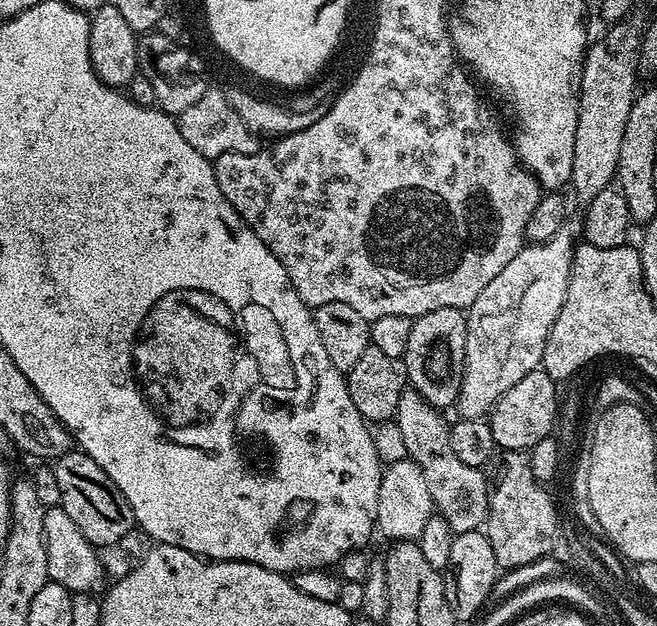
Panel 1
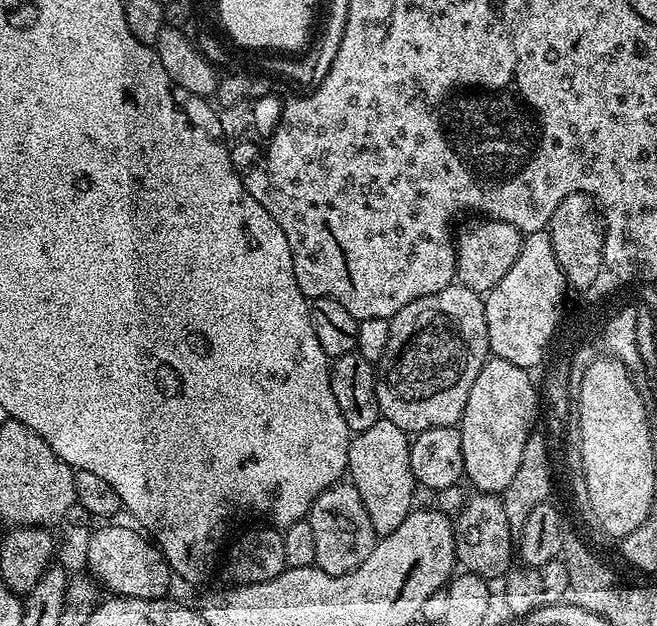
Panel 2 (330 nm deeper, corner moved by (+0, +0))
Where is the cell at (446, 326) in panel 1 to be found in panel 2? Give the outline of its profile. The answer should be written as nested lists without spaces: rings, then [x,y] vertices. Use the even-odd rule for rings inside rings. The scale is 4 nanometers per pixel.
[[[458,282],[402,306],[390,320],[390,342],[376,368],[376,393],[383,419],[404,432],[459,425],[478,370],[490,359],[484,296]]]

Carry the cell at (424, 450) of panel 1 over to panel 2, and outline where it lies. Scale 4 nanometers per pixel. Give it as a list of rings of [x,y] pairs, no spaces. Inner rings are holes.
[[[476,492],[464,504],[464,509],[454,516],[456,534],[456,563],[465,572],[473,572],[485,578],[503,577],[509,571],[512,558],[514,560],[514,529],[506,522],[506,506],[503,499],[495,492]]]

